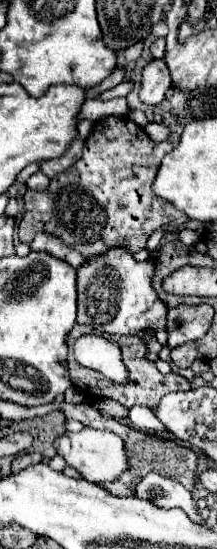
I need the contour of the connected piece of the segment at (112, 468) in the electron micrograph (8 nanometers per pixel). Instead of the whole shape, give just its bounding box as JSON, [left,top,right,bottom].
[56,428,128,484]

